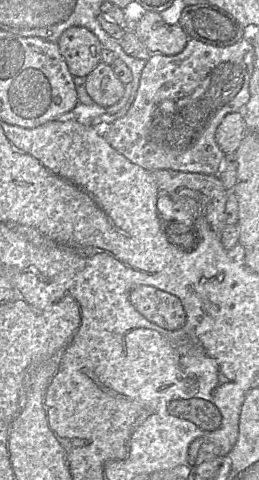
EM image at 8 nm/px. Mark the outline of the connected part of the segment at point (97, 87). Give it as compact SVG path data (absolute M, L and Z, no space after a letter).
M100 62L86 76L84 85L93 101L102 107L114 105L124 94L124 84L118 79L111 66L104 62Z

